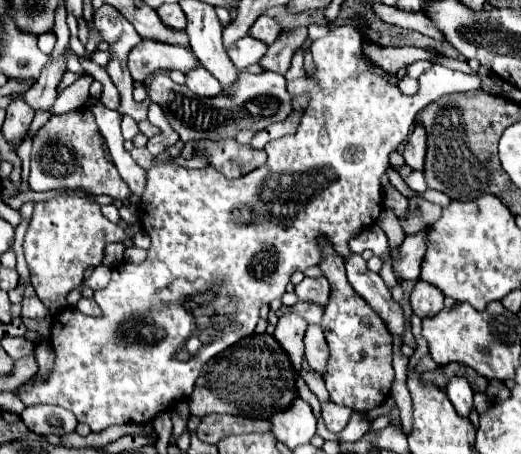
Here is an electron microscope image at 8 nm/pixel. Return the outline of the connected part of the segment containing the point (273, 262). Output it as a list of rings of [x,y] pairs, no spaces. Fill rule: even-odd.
[[[331,26],[329,34],[325,38],[319,38],[319,40],[315,40],[311,44],[311,54],[313,54],[315,66],[317,66],[315,74],[307,76],[307,78],[301,78],[301,80],[293,80],[293,82],[287,84],[287,88],[289,88],[289,92],[293,96],[301,94],[301,92],[309,92],[311,94],[309,106],[305,108],[301,124],[299,124],[295,134],[283,136],[283,138],[266,144],[264,150],[269,157],[263,168],[255,168],[253,172],[249,172],[249,174],[245,174],[245,176],[241,176],[237,180],[225,178],[223,174],[219,174],[211,166],[201,168],[201,170],[187,170],[187,168],[181,168],[177,164],[157,164],[157,166],[147,170],[147,184],[145,184],[145,190],[141,194],[141,206],[139,206],[139,222],[141,222],[143,230],[151,238],[151,248],[147,250],[147,260],[141,262],[141,264],[117,264],[113,268],[113,276],[111,276],[109,286],[95,292],[97,304],[99,304],[103,314],[101,318],[85,316],[77,308],[67,308],[67,310],[63,310],[61,314],[55,316],[57,320],[53,320],[53,340],[51,340],[53,342],[53,350],[55,350],[53,374],[49,376],[47,382],[25,386],[25,390],[21,392],[21,400],[25,402],[25,406],[33,406],[33,404],[57,404],[57,406],[63,406],[63,408],[67,408],[67,410],[71,410],[75,414],[77,422],[89,424],[91,432],[101,432],[101,430],[105,430],[105,428],[109,428],[113,424],[147,424],[159,412],[169,410],[179,400],[185,400],[185,398],[191,396],[193,384],[195,384],[201,368],[207,364],[209,358],[213,358],[215,354],[219,354],[225,348],[233,346],[237,340],[249,336],[255,330],[257,320],[259,320],[259,308],[263,304],[269,304],[271,300],[281,298],[285,294],[285,286],[289,284],[289,278],[291,278],[293,272],[305,272],[307,268],[317,266],[323,260],[325,254],[323,254],[323,248],[319,244],[321,238],[333,248],[333,252],[337,256],[347,258],[347,254],[351,254],[347,242],[351,238],[355,238],[365,226],[371,226],[379,218],[382,210],[381,176],[391,166],[389,164],[391,150],[395,150],[405,140],[405,136],[409,134],[409,128],[413,126],[415,114],[419,110],[423,110],[423,106],[427,106],[429,102],[437,100],[439,96],[445,96],[445,94],[451,94],[451,92],[457,92],[457,90],[479,90],[481,88],[481,80],[489,76],[485,66],[479,68],[477,76],[473,76],[473,74],[463,74],[463,72],[449,70],[449,68],[445,68],[441,64],[433,64],[433,68],[429,68],[427,72],[423,72],[419,76],[419,92],[415,96],[405,96],[405,94],[401,94],[401,90],[397,86],[391,86],[385,78],[381,78],[381,76],[371,72],[371,64],[363,58],[361,44],[363,44],[361,34],[355,28],[351,28],[351,26]],[[195,332],[197,332],[197,336],[201,340],[199,354],[183,354],[183,346],[185,346],[187,338],[191,334],[195,334]]]

